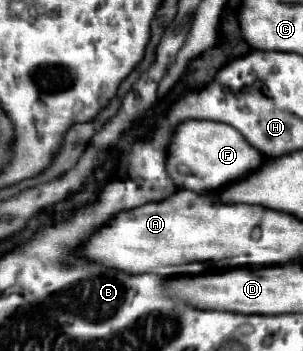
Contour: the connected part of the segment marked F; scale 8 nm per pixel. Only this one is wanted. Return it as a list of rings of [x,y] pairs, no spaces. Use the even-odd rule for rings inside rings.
[[[186,120],[176,126],[166,146],[166,170],[178,188],[212,194],[222,186],[254,172],[264,156],[252,148],[232,126],[210,120]]]

